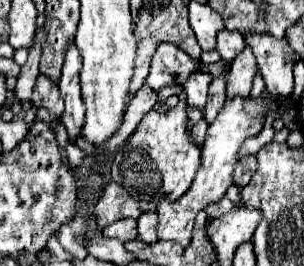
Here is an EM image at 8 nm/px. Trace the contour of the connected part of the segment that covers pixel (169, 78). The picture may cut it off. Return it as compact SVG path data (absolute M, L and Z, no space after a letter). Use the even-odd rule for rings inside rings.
M161 43L151 59L151 71L145 83L155 91L159 91L163 85L183 85L191 73L201 69L201 65L203 63L199 59L191 59L179 47L171 43Z

